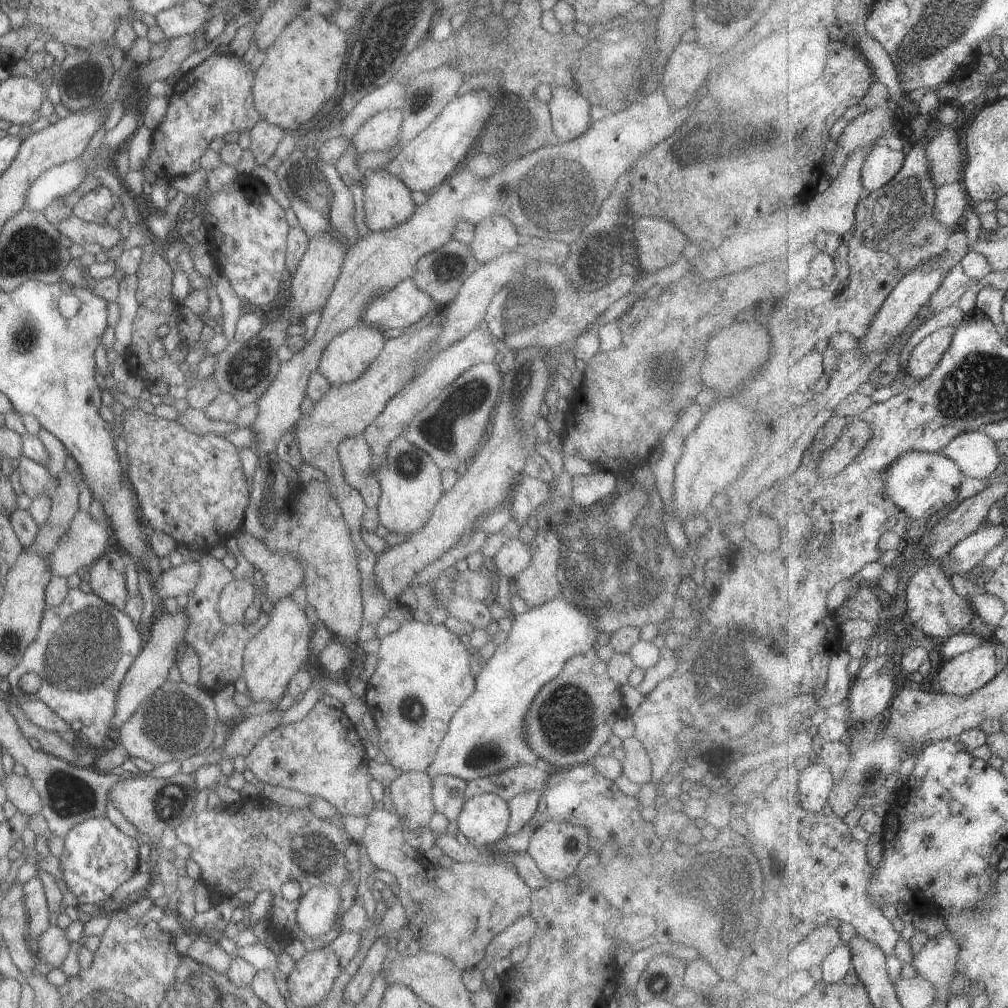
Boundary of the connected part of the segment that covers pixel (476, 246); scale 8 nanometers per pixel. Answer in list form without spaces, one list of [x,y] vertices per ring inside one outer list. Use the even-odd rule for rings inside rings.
[[[494,216],[474,226],[467,248],[479,266],[512,251],[519,244],[517,235],[518,232],[506,218]]]

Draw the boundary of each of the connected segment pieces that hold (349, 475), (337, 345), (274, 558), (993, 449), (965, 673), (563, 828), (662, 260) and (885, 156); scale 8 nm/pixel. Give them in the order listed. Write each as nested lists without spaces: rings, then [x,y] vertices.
[[[362,435],[344,438],[337,446],[337,453],[345,484],[359,493],[367,507],[375,507],[380,495],[380,486],[376,477],[377,470],[372,471],[372,454],[365,439]]]
[[[359,322],[357,325],[349,327],[347,330],[334,336],[321,353],[316,371],[329,382],[331,386],[355,380],[369,363],[379,354],[383,343],[387,340],[381,335],[379,330],[369,324]]]
[[[247,533],[237,534],[240,559],[262,574],[264,595],[268,602],[275,604],[280,598],[291,596],[295,588],[305,582],[300,561],[288,554],[272,553],[262,541]]]
[[[981,429],[959,435],[942,452],[960,465],[965,477],[977,479],[989,480],[1002,459],[997,442]]]
[[[991,640],[952,658],[938,672],[941,692],[964,697],[984,687],[999,674],[998,659]]]
[[[547,821],[538,826],[530,836],[525,852],[536,862],[537,868],[550,881],[564,881],[585,862],[589,832],[573,822]]]
[[[639,218],[631,224],[637,242],[638,270],[652,273],[677,260],[685,246],[685,236],[657,218]]]
[[[877,144],[867,155],[862,168],[864,188],[872,193],[891,182],[904,167],[906,155],[906,150],[891,150],[885,144]]]

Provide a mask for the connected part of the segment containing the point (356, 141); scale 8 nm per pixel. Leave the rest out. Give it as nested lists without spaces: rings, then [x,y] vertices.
[[[383,109],[372,114],[350,138],[350,144],[357,153],[384,151],[394,147],[398,139],[398,128],[402,111]]]

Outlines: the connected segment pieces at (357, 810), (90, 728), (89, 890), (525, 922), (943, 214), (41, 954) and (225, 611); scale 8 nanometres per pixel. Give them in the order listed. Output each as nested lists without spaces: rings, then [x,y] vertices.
[[[321,700],[301,720],[276,726],[259,739],[244,756],[244,768],[265,784],[326,800],[341,817],[365,817],[375,808],[368,789],[367,758],[354,725],[342,709],[328,707]]]
[[[78,588],[69,589],[63,602],[57,606],[46,608],[42,612],[33,642],[25,648],[15,668],[12,668],[5,677],[14,690],[19,677],[25,673],[39,676],[41,686],[26,698],[41,701],[65,722],[72,723],[79,720],[83,726],[76,732],[77,745],[82,750],[99,752],[112,735],[108,724],[114,711],[115,695],[129,665],[139,654],[143,645],[143,637],[143,629],[134,625],[123,611],[107,604],[95,596],[91,590],[88,593],[83,593]]]
[[[106,816],[93,817],[73,825],[64,836],[58,865],[61,878],[78,904],[97,906],[109,899],[112,892],[125,886],[137,874],[137,840],[127,836],[107,820]]]
[[[529,914],[514,920],[496,934],[484,948],[485,958],[505,958],[518,944],[527,943],[535,932],[535,921]]]
[[[962,181],[939,187],[936,190],[934,219],[948,230],[957,229],[964,219],[967,205],[971,203]]]
[[[49,925],[36,937],[34,946],[36,962],[50,964],[54,969],[59,967],[68,955],[70,942],[63,929],[57,925]]]
[[[247,578],[233,579],[220,589],[216,599],[216,615],[226,625],[241,623],[243,612],[252,604],[254,585]]]

